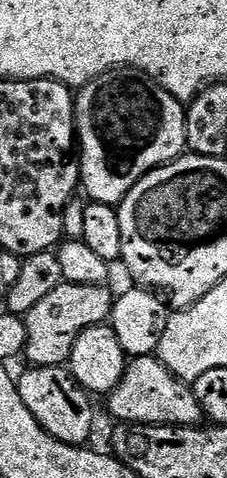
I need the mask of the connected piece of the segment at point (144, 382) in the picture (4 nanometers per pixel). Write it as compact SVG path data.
M156 355L127 360L122 381L106 396L108 411L116 423L149 423L155 427L198 427L205 422L191 386L167 371Z

